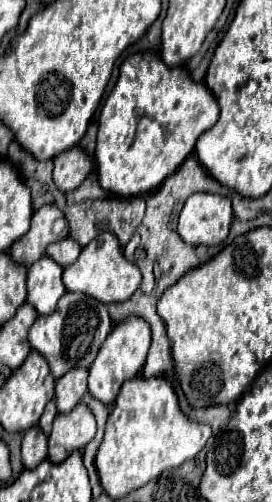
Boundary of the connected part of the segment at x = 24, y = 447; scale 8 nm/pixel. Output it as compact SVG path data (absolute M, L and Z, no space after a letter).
M31 427L25 431L21 443L21 459L25 469L33 469L47 459L47 437L39 427Z

